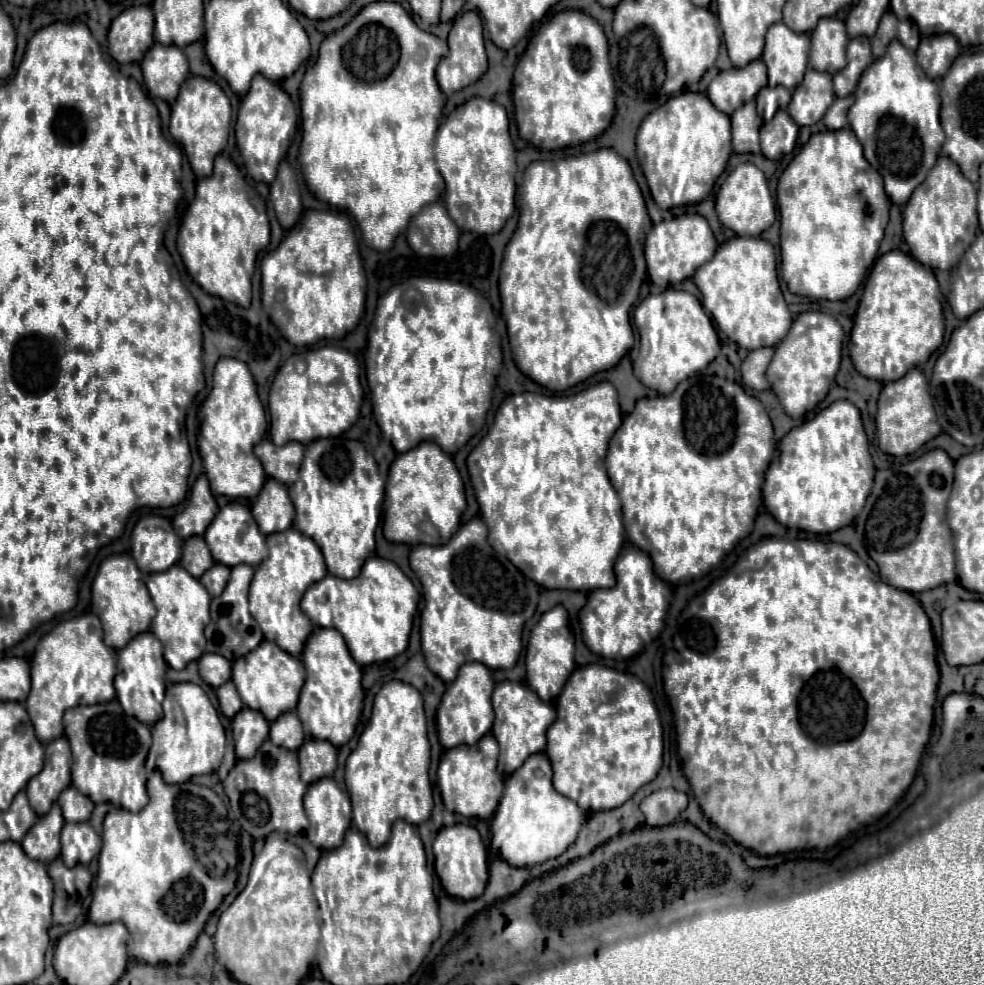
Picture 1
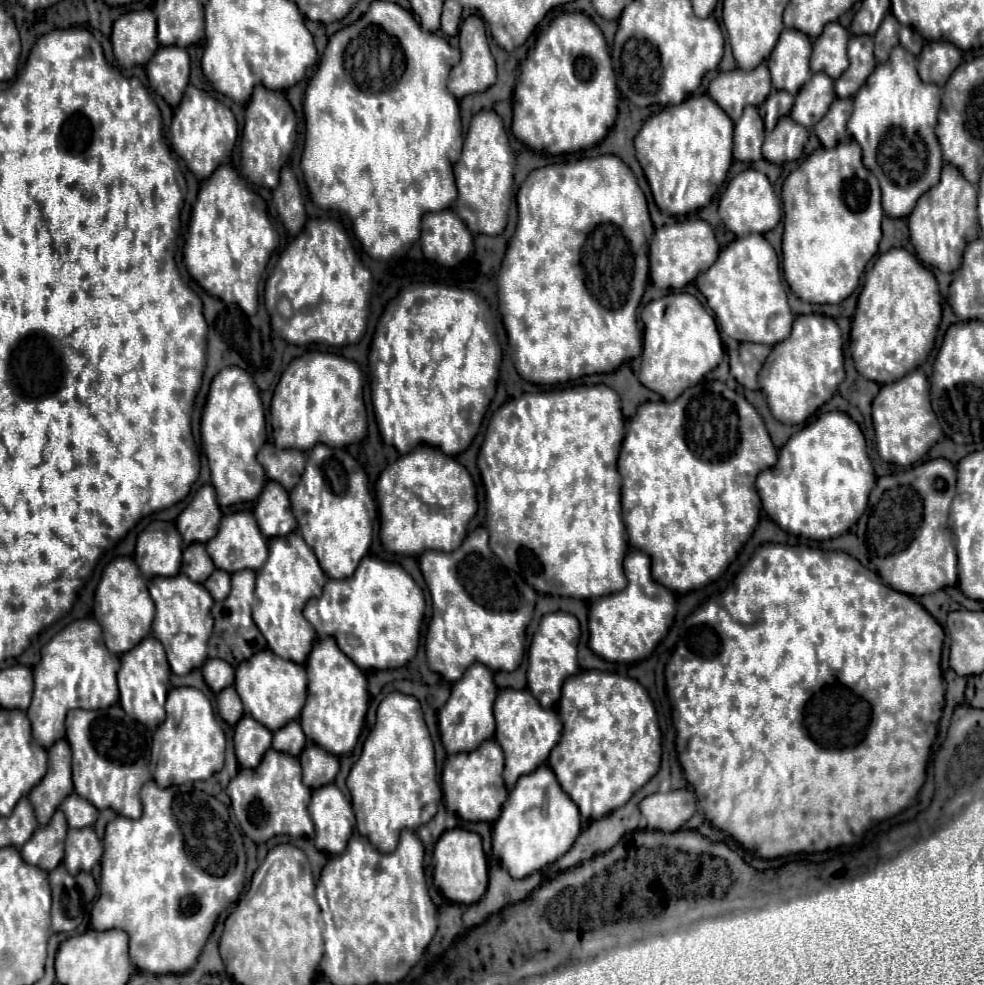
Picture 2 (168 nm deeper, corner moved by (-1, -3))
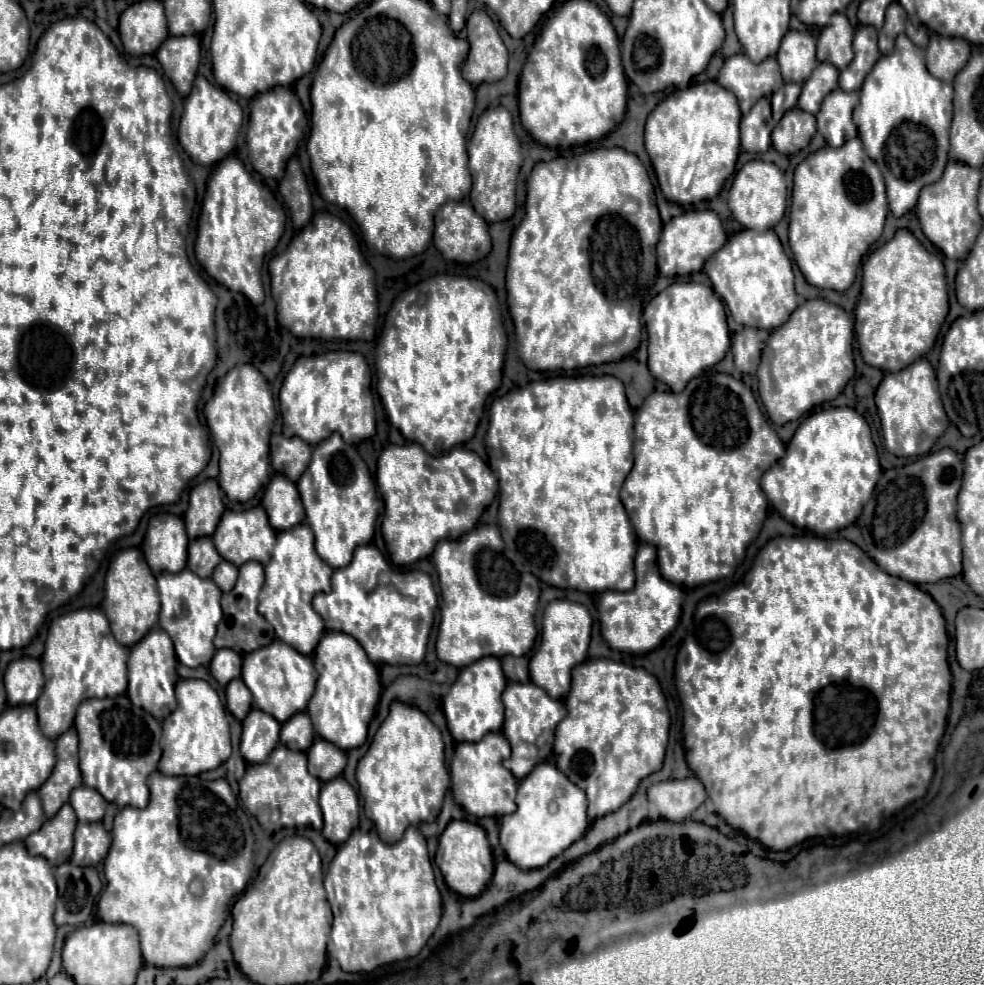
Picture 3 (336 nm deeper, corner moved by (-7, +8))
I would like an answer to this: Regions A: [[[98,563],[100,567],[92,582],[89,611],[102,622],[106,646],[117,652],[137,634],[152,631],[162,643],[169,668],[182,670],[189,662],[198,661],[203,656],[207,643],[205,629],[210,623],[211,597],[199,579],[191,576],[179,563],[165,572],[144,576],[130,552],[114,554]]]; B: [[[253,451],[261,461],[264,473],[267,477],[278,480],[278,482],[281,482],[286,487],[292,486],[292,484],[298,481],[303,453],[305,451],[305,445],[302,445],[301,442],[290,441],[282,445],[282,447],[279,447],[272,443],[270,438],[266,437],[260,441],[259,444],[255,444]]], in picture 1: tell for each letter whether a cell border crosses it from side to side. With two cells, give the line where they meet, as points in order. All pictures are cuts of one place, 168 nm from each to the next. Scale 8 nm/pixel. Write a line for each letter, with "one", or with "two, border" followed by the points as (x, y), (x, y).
A: two, border (144, 576), (144, 583), (155, 611), (148, 628), (149, 630)
B: one

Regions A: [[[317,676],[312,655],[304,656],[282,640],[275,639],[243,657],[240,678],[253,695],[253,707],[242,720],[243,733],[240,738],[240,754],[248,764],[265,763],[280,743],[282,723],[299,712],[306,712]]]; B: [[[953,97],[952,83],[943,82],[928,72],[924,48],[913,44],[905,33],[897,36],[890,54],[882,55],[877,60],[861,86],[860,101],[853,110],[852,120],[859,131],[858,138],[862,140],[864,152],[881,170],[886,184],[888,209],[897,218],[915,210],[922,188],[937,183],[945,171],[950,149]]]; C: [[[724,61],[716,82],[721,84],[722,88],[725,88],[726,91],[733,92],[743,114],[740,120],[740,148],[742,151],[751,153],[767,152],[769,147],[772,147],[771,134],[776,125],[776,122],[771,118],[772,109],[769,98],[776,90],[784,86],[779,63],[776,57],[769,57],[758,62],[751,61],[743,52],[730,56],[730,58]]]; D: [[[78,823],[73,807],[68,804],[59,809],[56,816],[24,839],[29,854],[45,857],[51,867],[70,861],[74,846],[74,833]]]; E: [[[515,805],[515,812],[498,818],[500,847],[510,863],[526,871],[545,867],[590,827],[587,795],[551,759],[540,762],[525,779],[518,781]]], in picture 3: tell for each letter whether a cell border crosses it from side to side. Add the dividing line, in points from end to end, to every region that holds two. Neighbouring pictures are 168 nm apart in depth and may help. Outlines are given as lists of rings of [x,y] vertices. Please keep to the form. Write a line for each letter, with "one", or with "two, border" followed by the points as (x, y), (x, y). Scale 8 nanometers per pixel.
A: two, border (253, 706), (268, 712), (281, 723)
B: one
C: two, border (768, 98), (766, 96), (761, 97), (743, 115)
D: one
E: one

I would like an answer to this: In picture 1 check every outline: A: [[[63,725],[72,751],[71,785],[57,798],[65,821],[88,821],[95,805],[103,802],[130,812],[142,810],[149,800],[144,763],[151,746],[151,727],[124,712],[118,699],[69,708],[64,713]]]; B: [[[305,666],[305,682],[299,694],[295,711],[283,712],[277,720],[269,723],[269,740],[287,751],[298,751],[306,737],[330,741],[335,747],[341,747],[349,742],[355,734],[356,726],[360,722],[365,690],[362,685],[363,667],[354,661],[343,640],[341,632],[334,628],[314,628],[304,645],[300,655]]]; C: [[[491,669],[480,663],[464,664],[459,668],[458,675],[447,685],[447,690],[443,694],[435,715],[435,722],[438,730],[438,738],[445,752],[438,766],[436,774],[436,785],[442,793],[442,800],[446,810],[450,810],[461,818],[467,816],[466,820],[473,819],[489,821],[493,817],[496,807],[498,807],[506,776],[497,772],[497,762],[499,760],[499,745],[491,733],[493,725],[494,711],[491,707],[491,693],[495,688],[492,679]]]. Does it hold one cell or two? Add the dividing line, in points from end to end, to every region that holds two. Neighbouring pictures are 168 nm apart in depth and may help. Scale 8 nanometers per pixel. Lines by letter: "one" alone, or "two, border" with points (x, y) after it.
A: two, border (71, 785), (86, 795), (94, 805)
B: two, border (295, 710), (295, 714), (301, 721), (301, 726), (306, 736)
C: two, border (490, 733), (482, 735), (473, 744), (460, 744), (445, 751)

